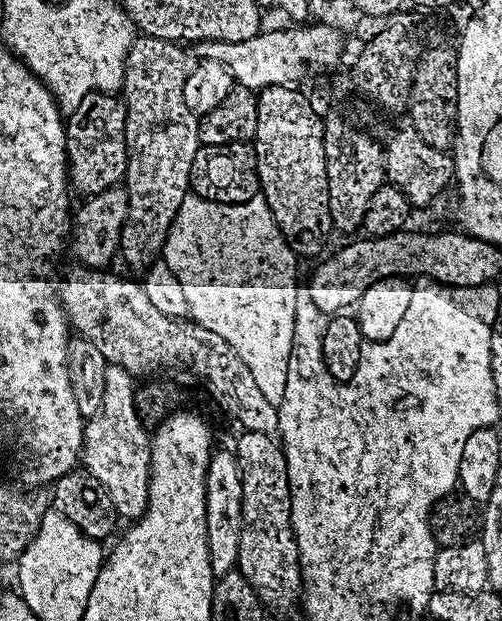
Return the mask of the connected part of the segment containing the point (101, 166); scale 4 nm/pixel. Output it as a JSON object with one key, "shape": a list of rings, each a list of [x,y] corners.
{"shape":[[[93,92],[81,100],[65,118],[68,181],[85,195],[103,193],[123,180],[126,172],[127,110],[117,96],[109,92]]]}

